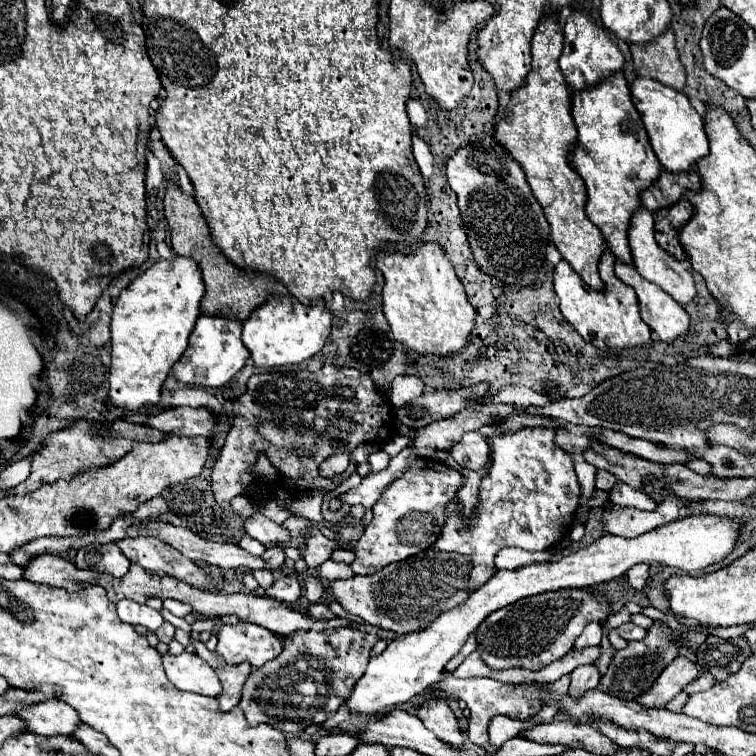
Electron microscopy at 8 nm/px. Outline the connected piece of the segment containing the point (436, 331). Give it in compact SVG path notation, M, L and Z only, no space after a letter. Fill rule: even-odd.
M421 243L421 247L409 255L383 251L377 255L377 269L385 277L381 291L383 315L397 341L421 355L451 355L469 343L475 311L439 243Z

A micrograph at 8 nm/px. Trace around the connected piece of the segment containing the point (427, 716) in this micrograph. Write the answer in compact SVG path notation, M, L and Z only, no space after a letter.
M427 699L427 701L423 701L417 709L417 717L439 739L445 739L445 743L453 743L455 747L463 745L463 733L459 729L457 717L453 715L453 711L449 709L445 699Z

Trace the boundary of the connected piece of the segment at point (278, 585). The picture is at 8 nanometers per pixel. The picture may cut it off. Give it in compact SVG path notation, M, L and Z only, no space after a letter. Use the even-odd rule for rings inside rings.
M283 575L267 589L267 595L285 603L295 603L301 597L301 583L297 581L297 577Z

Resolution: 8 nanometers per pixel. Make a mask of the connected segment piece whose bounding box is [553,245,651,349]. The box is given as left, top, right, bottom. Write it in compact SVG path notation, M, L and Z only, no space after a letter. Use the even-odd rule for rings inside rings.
M607 245L607 249L599 259L599 275L605 287L603 291L595 291L581 281L581 277L571 269L569 263L561 259L553 271L553 289L559 297L559 309L563 317L579 331L579 335L585 341L591 341L599 349L625 349L625 347L649 345L651 331L649 331L649 325L643 323L643 319L639 317L637 297L629 285L617 279L613 265L615 265L615 255Z

